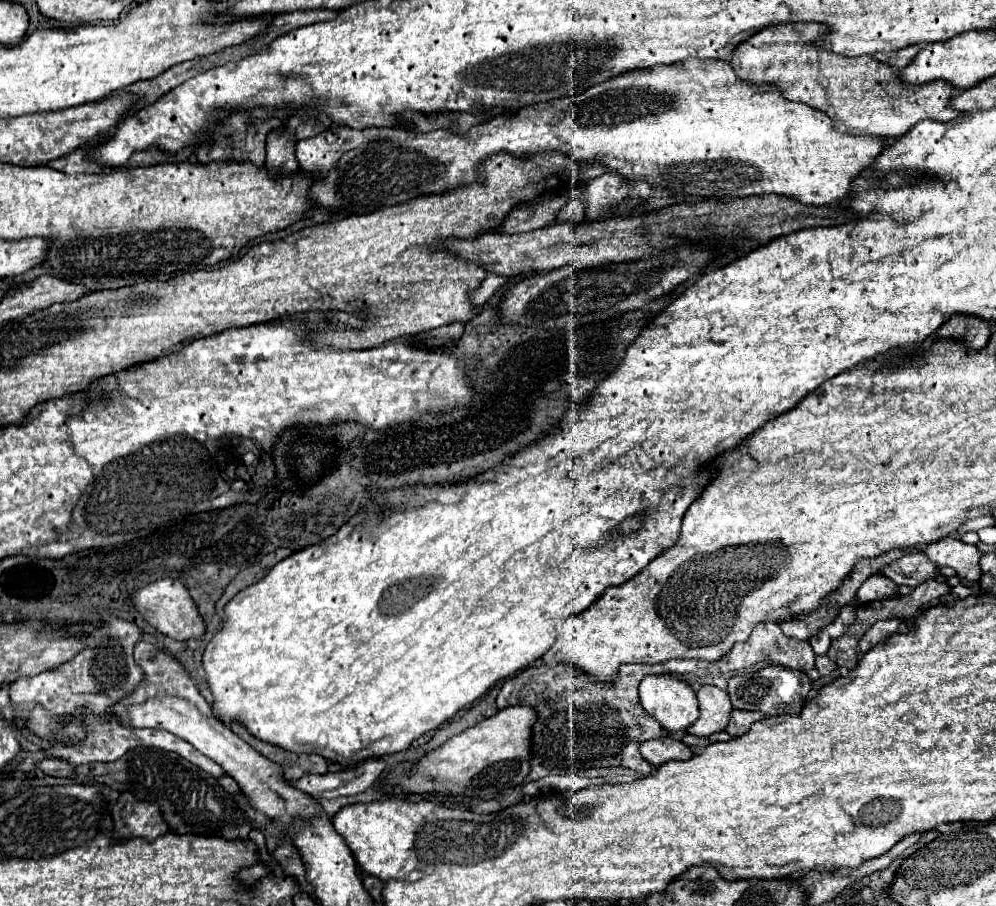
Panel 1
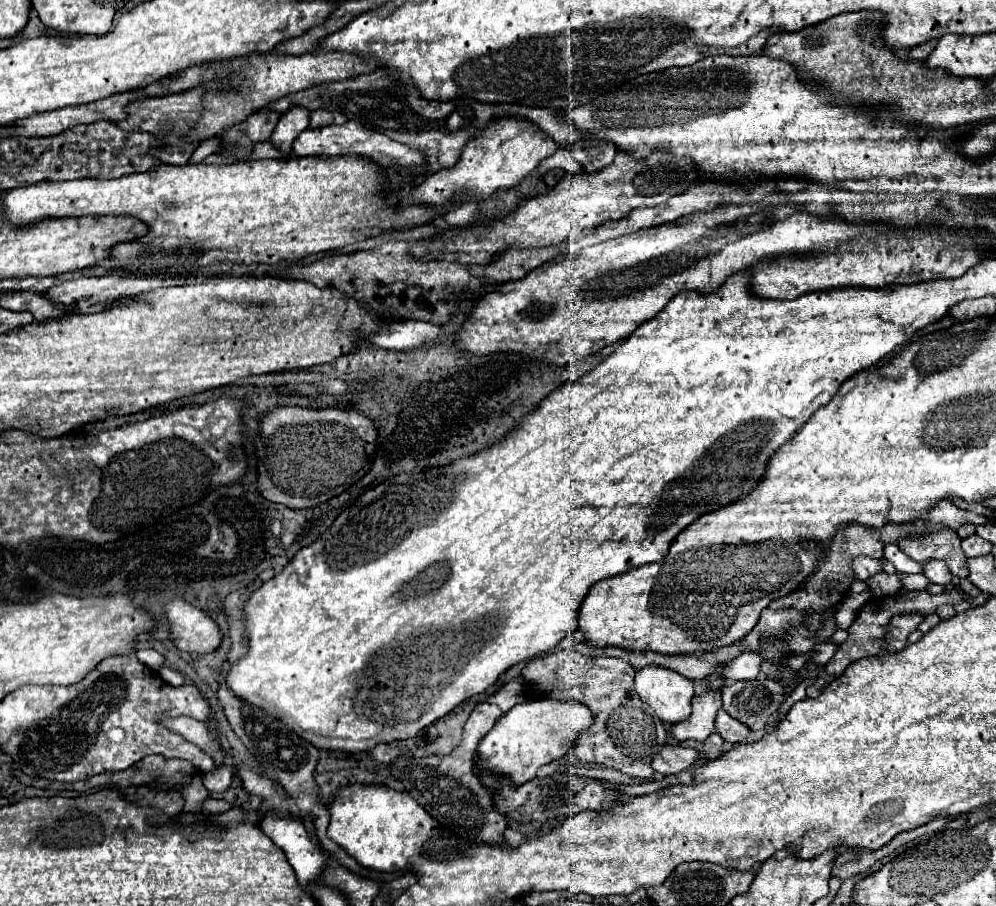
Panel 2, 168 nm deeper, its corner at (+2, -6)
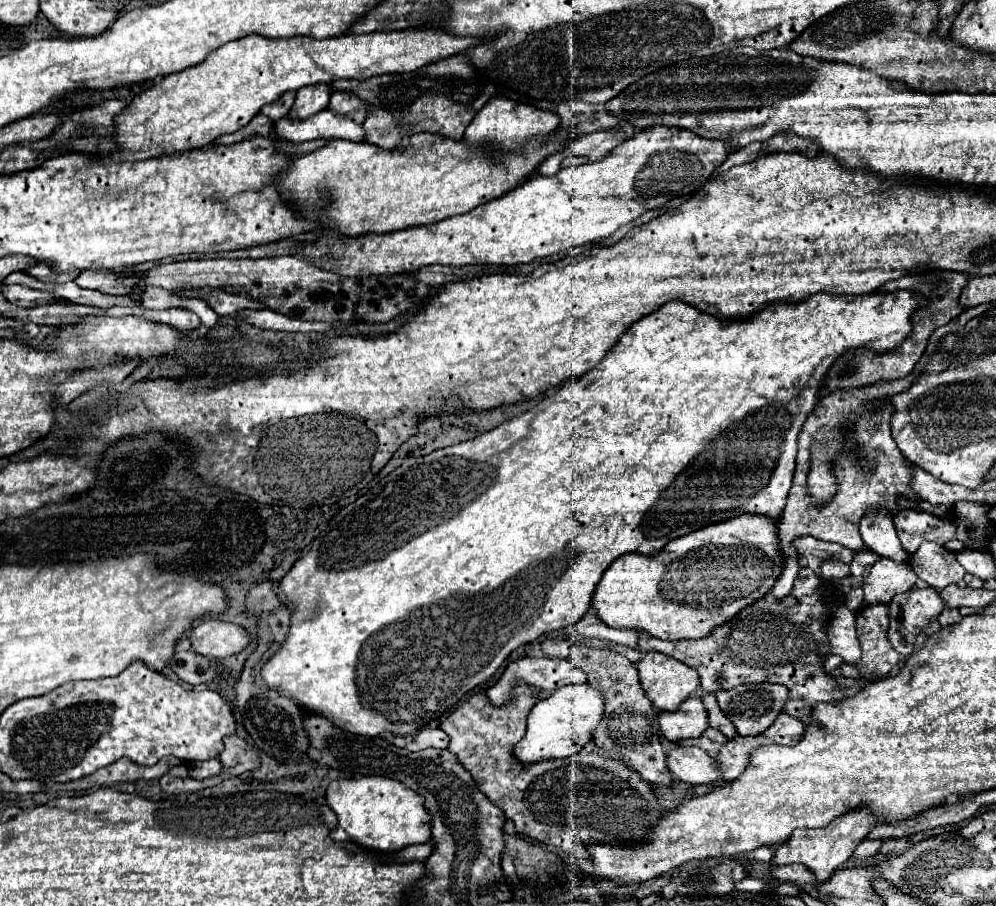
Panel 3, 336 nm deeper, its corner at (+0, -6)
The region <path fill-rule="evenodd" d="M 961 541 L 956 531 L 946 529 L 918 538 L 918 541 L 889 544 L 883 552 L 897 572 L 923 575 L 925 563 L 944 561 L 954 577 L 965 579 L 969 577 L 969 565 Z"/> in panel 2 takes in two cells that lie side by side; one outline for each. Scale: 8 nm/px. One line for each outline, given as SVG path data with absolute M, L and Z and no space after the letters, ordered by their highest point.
M946 529L942 533L918 538L918 541L902 541L898 546L908 558L918 564L944 561L954 577L965 579L969 577L969 565L968 558L961 549L961 541L956 531Z
M889 544L883 550L884 556L893 566L897 572L907 574L924 574L924 565L918 564L912 558L908 558L906 554L899 549L896 544Z

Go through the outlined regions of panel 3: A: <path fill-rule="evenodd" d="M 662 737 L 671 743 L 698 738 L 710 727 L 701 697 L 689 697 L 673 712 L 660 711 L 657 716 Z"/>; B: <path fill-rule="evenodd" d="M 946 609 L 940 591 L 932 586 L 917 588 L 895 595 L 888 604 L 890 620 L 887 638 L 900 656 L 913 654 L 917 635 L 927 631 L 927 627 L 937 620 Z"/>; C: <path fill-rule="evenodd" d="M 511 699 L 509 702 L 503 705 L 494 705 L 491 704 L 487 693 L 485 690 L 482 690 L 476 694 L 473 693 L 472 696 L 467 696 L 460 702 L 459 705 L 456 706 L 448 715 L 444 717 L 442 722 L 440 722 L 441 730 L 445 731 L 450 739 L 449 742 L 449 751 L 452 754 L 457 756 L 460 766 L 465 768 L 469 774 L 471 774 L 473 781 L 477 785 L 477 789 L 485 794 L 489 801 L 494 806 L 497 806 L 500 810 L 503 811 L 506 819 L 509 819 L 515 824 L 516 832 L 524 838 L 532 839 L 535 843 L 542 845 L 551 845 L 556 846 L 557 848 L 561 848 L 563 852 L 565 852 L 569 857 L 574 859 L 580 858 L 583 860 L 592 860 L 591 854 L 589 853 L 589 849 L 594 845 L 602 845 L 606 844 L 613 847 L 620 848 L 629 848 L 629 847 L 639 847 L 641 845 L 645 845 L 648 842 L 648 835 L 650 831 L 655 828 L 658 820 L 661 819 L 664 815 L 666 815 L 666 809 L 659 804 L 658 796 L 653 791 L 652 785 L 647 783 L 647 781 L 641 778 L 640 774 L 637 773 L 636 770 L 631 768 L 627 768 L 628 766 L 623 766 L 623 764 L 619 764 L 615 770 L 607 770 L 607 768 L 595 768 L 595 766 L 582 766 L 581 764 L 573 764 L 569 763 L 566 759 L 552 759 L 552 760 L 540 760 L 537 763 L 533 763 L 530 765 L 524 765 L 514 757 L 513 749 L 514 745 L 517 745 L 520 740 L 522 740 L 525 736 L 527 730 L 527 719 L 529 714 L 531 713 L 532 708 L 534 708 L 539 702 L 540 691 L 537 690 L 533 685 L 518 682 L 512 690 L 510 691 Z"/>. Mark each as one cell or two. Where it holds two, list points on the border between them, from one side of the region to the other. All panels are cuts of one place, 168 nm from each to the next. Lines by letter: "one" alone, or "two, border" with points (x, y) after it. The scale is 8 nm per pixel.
A: one
B: one
C: one

